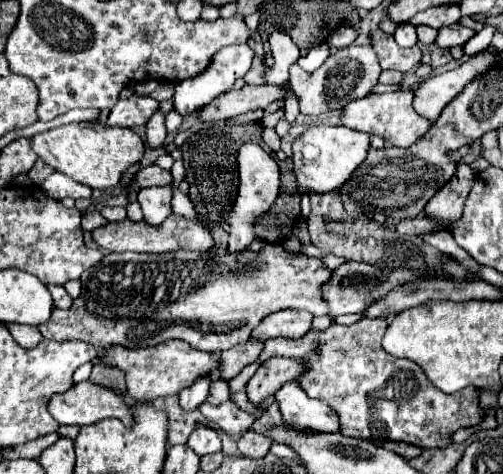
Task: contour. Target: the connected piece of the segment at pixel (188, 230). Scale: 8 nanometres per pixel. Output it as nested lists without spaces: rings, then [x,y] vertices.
[[[169,215],[161,225],[153,227],[145,221],[133,223],[129,219],[123,219],[119,223],[107,223],[99,229],[93,229],[93,241],[99,245],[99,249],[123,253],[123,251],[137,251],[137,253],[171,253],[177,249],[185,251],[209,251],[213,245],[213,237],[205,227],[201,227],[195,219],[185,219],[181,215]]]

